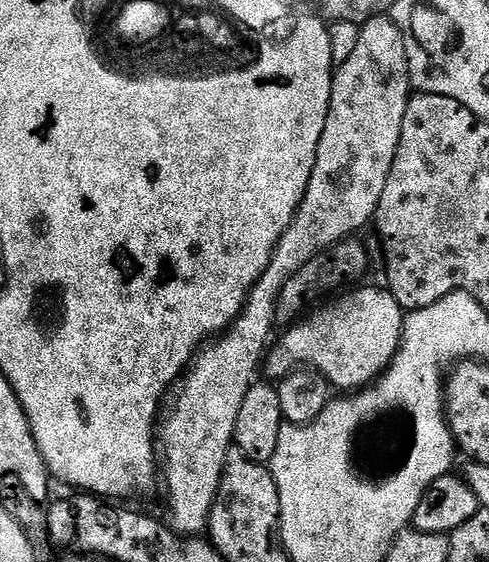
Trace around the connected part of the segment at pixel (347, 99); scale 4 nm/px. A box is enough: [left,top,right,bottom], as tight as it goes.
[159,16,411,536]

